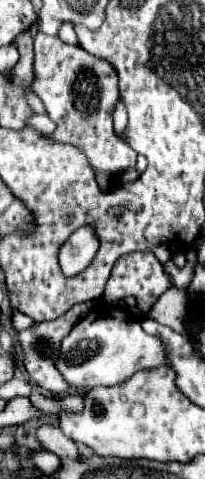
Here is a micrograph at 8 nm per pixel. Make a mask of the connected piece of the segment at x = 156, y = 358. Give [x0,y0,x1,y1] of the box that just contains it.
[55,303,165,391]

